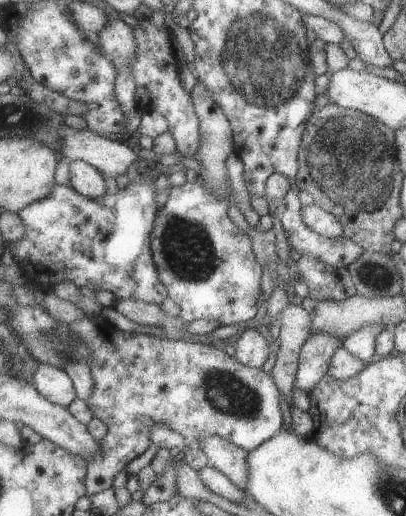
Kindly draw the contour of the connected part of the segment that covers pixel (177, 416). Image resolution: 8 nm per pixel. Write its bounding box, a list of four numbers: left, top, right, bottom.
[68,315,285,496]

